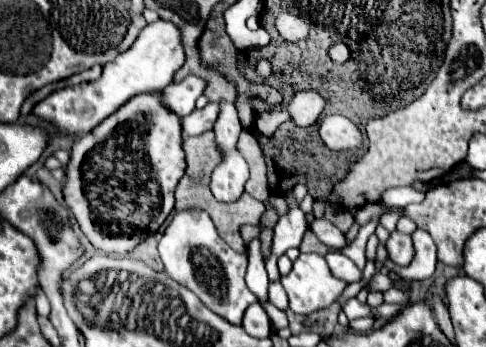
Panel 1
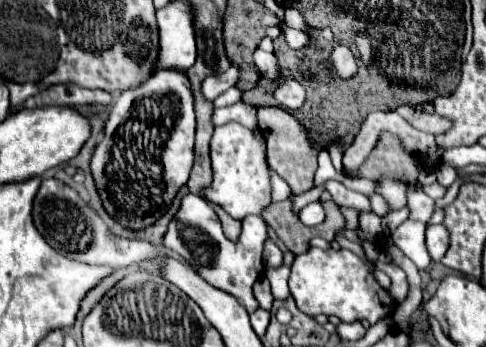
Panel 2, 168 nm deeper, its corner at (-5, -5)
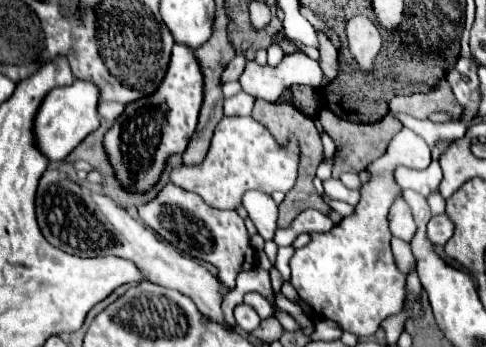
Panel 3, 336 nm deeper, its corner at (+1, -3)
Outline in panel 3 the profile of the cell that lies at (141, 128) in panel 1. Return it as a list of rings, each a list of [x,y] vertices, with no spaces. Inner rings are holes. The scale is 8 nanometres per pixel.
[[[175,44],[169,68],[165,72],[165,78],[161,80],[159,88],[153,94],[143,96],[143,98],[135,100],[133,104],[127,104],[125,112],[113,122],[113,126],[109,128],[109,132],[103,138],[103,146],[107,152],[107,160],[113,166],[115,178],[127,192],[147,194],[159,182],[159,178],[167,166],[167,158],[171,154],[185,152],[189,136],[193,134],[193,128],[197,126],[197,116],[199,116],[199,108],[201,108],[201,88],[203,88],[201,70],[197,68],[197,60],[193,60],[193,50]]]

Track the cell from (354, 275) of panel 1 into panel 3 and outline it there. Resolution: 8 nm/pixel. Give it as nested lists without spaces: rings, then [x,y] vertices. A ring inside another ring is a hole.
[[[280,247],[277,252],[275,267],[280,272],[284,281],[288,281],[290,279],[291,270],[289,267],[289,261],[294,253],[294,247]]]

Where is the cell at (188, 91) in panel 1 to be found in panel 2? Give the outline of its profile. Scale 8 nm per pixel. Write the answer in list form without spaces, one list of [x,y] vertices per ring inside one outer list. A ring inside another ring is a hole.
[[[231,66],[223,74],[205,78],[205,82],[203,82],[203,94],[205,94],[207,100],[215,100],[219,94],[223,94],[231,86],[235,86],[237,80],[239,80],[239,68],[237,66]]]

